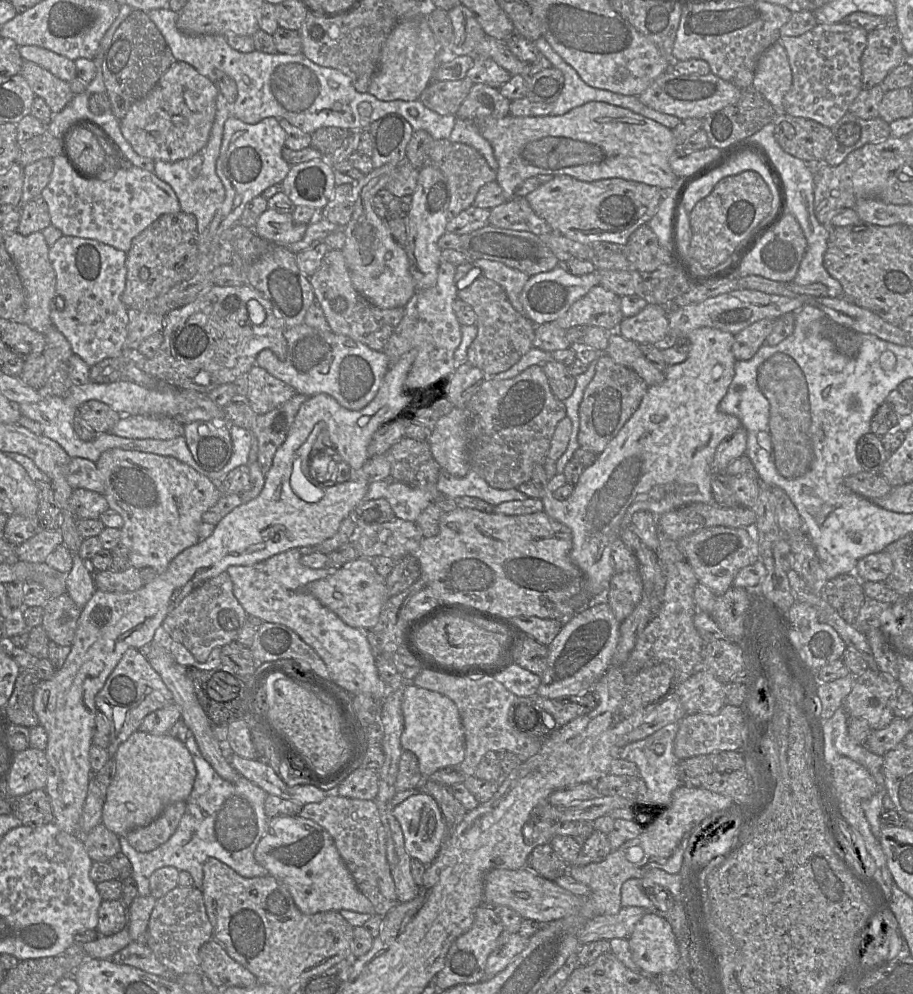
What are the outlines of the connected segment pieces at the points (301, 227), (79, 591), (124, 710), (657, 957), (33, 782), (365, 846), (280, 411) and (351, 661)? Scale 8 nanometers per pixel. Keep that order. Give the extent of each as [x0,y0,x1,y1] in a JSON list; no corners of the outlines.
[[254,208,308,245],[65,553,96,609],[93,648,174,794],[628,913,680,976],[7,747,47,800],[299,795,399,916],[251,394,309,475],[228,548,389,701]]

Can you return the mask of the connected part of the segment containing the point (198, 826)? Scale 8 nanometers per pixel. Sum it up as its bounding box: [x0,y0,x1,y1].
[119,733,269,896]

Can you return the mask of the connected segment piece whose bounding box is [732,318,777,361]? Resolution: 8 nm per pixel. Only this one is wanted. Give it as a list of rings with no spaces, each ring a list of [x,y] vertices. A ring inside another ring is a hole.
[[[761,319],[735,335],[732,352],[736,360],[749,360],[765,343],[777,319]]]

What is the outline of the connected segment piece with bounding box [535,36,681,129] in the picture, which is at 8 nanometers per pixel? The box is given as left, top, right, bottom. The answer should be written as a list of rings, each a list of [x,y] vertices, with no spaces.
[[[541,36],[539,39],[537,39],[535,41],[535,46],[538,52],[542,53],[551,62],[553,67],[558,68],[559,70],[562,71],[564,76],[564,86],[559,97],[554,102],[554,108],[552,110],[551,115],[554,115],[554,116],[563,115],[575,107],[581,106],[591,101],[598,101],[598,102],[606,102],[612,105],[627,108],[646,118],[652,119],[670,129],[675,128],[681,121],[681,119],[676,116],[658,112],[644,105],[636,96],[621,95],[608,90],[598,89],[587,85],[580,78],[578,73],[553,50],[553,48],[550,46],[550,44],[547,42],[547,40],[544,37]]]

